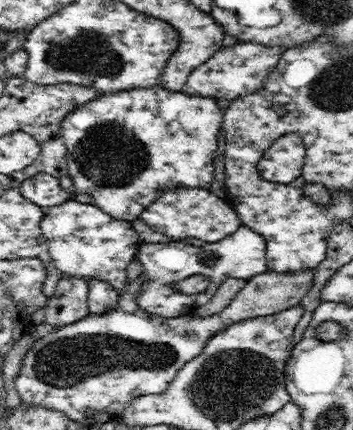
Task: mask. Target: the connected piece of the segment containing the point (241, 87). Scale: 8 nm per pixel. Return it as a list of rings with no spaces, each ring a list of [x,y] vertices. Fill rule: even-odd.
[[[238,41],[232,47],[221,47],[207,62],[197,66],[188,76],[184,94],[199,95],[203,98],[236,100],[241,95],[253,94],[257,90],[263,90],[265,79],[277,66],[284,46],[263,46],[258,42]]]

